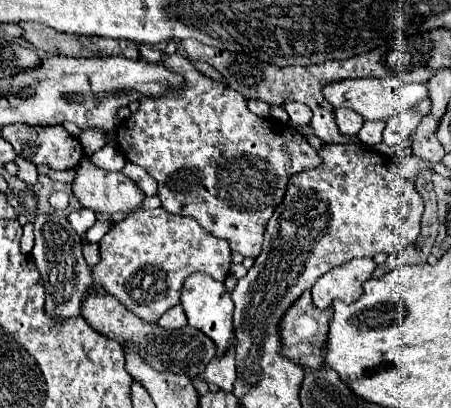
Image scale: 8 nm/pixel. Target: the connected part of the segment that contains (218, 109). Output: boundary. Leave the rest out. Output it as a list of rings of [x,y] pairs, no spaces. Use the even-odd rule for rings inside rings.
[[[172,54],[166,56],[162,64],[174,74],[182,74],[184,86],[172,88],[158,98],[142,98],[138,110],[118,126],[120,150],[130,162],[142,166],[152,178],[156,178],[164,210],[170,214],[192,216],[204,230],[216,238],[228,240],[232,252],[256,258],[262,250],[264,226],[276,206],[282,204],[292,174],[318,168],[322,158],[308,144],[306,136],[292,130],[288,124],[254,116],[240,94],[198,72],[188,58]]]

